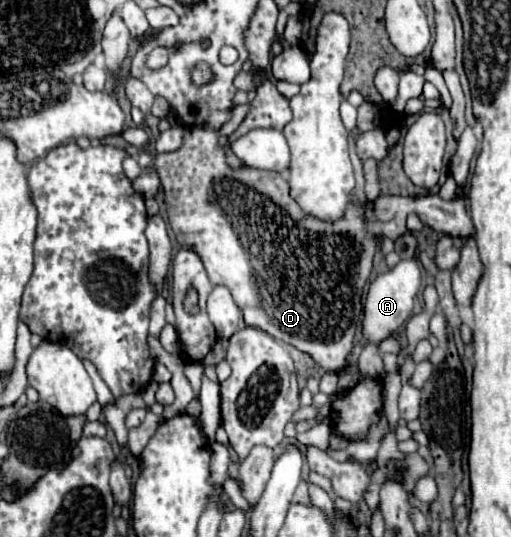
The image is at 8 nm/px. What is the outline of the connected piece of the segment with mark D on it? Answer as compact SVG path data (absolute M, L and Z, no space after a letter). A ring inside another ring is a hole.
M243 103L243 105L237 105L235 111L233 111L233 117L229 123L225 123L225 127L215 133L215 131L205 131L205 129L199 129L199 127L193 127L193 129L185 129L185 143L179 151L173 151L173 153L161 153L157 155L153 167L155 171L159 173L159 179L161 179L161 185L163 185L163 191L165 191L165 203L167 203L167 215L169 215L169 225L179 241L179 245L195 251L199 255L199 259L203 261L205 265L205 271L209 275L209 281L213 285L225 285L229 287L229 291L233 293L235 297L235 303L241 307L243 311L243 317L245 317L245 323L251 325L251 327L259 327L263 331L267 331L269 335L297 347L299 351L305 351L309 353L321 367L329 369L329 371L337 371L345 365L345 359L355 343L355 335L357 335L357 323L359 323L359 317L361 317L361 311L363 311L363 305L361 305L361 293L363 293L363 285L371 273L371 261L373 261L373 253L377 251L377 243L375 243L375 235L385 235L389 239L399 239L405 235L405 219L409 213L417 213L421 217L423 223L427 223L429 227L433 227L435 231L439 233L445 233L445 235L453 235L457 239L465 239L471 235L471 217L467 213L467 207L465 207L465 199L457 199L457 201L443 201L439 195L427 195L427 197L379 197L375 201L375 211L369 209L367 205L361 209L359 205L349 205L349 211L345 213L345 219L339 219L337 223L325 223L321 219L313 219L309 215L305 215L301 211L301 207L297 207L297 203L289 197L289 185L285 181L285 177L279 177L281 173L275 173L275 171L259 171L259 169L249 169L249 167L239 167L239 169L233 169L229 163L227 163L227 157L225 157L225 151L219 149L217 141L221 135L229 135L233 133L241 121L249 115L249 109L251 109L251 103ZM361 217L367 217L367 221L363 223Z

